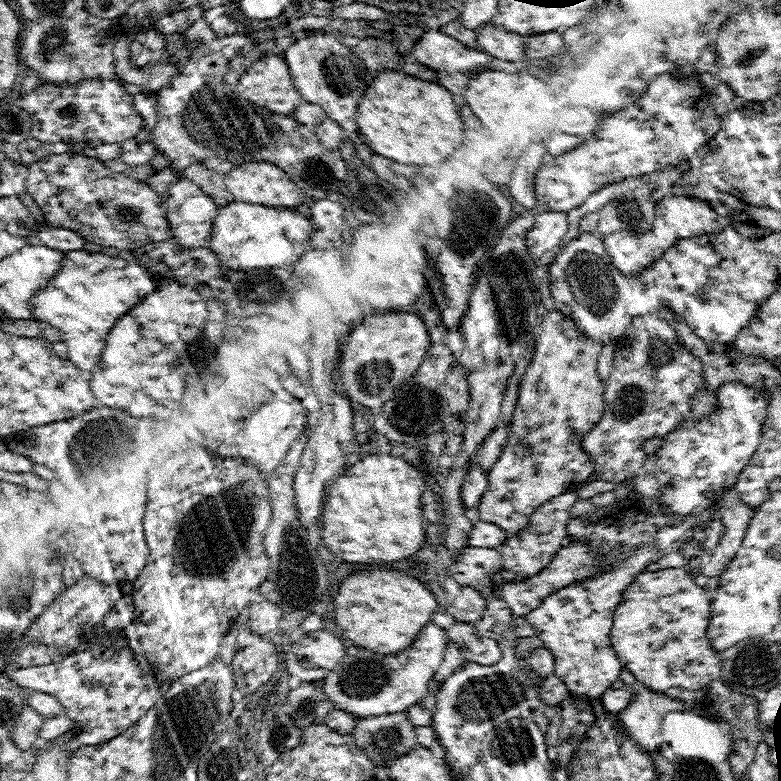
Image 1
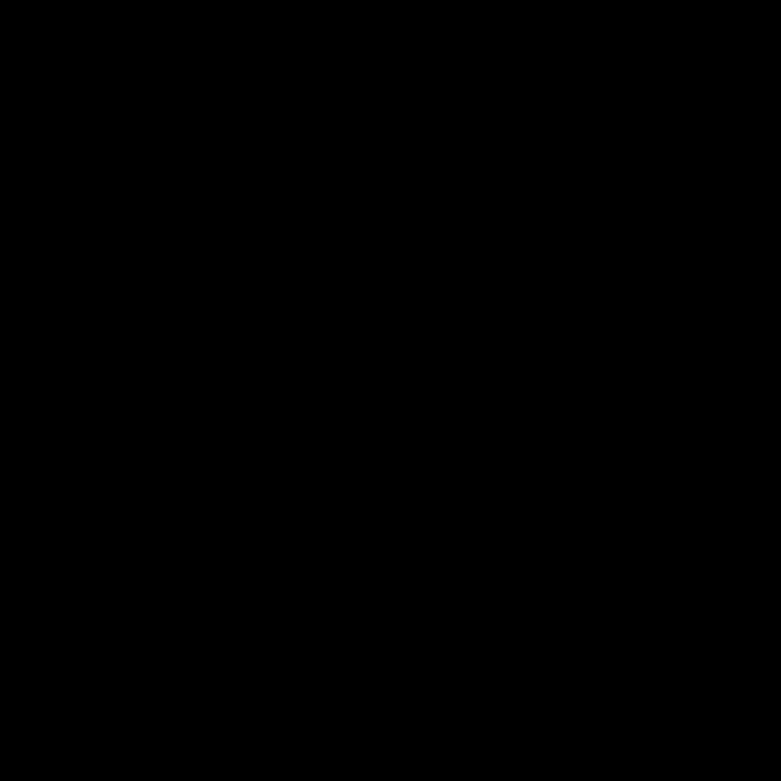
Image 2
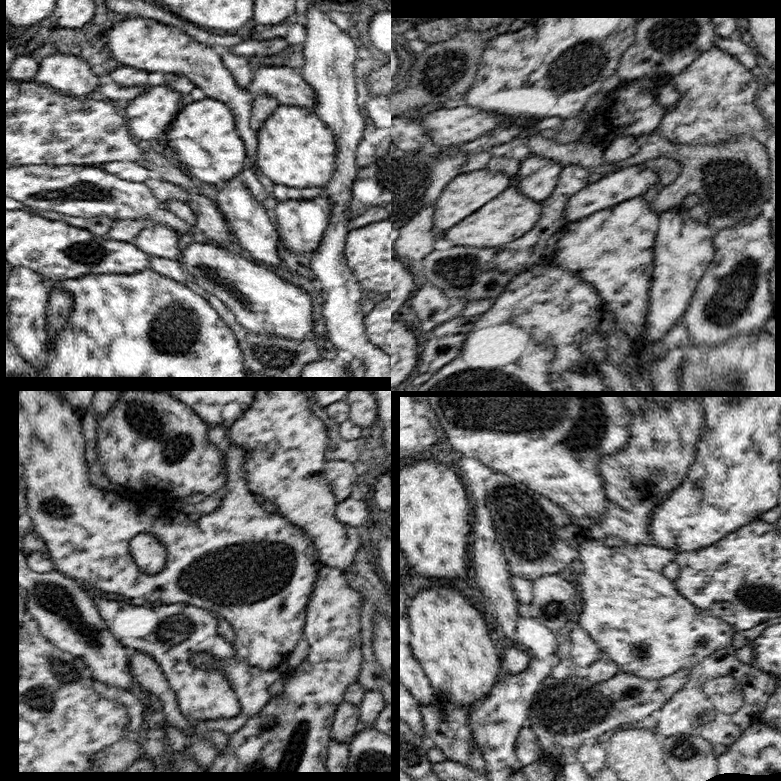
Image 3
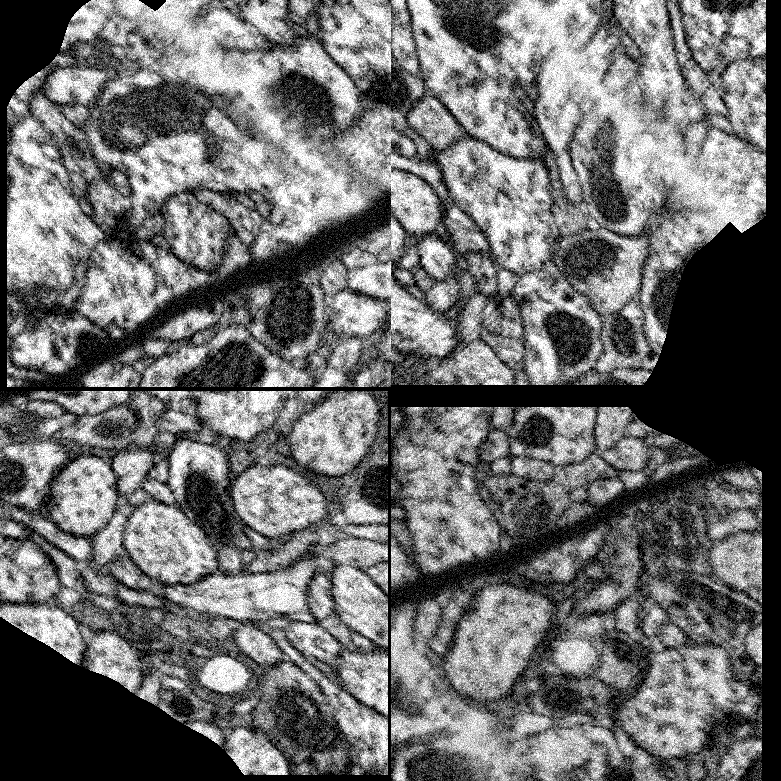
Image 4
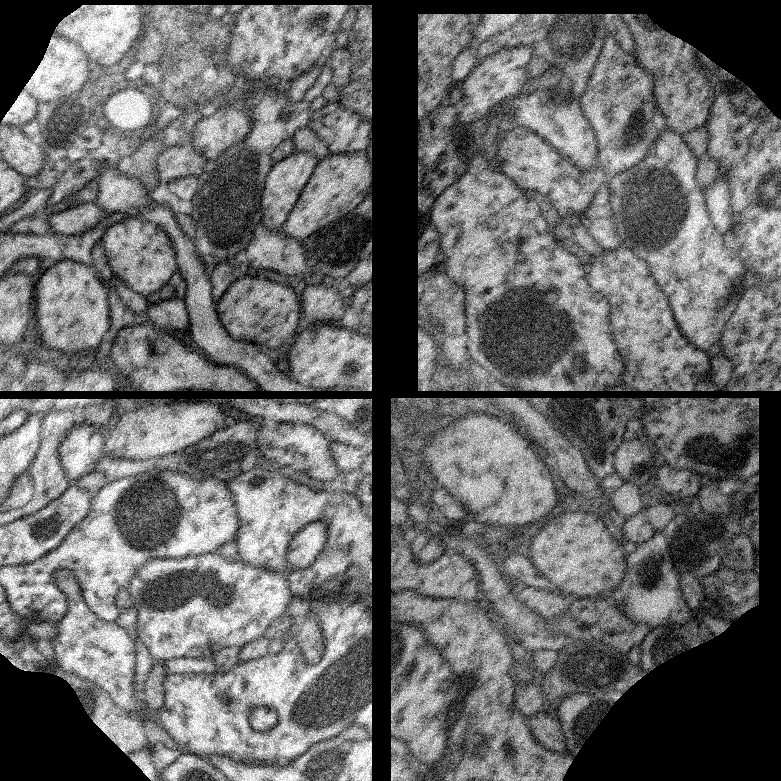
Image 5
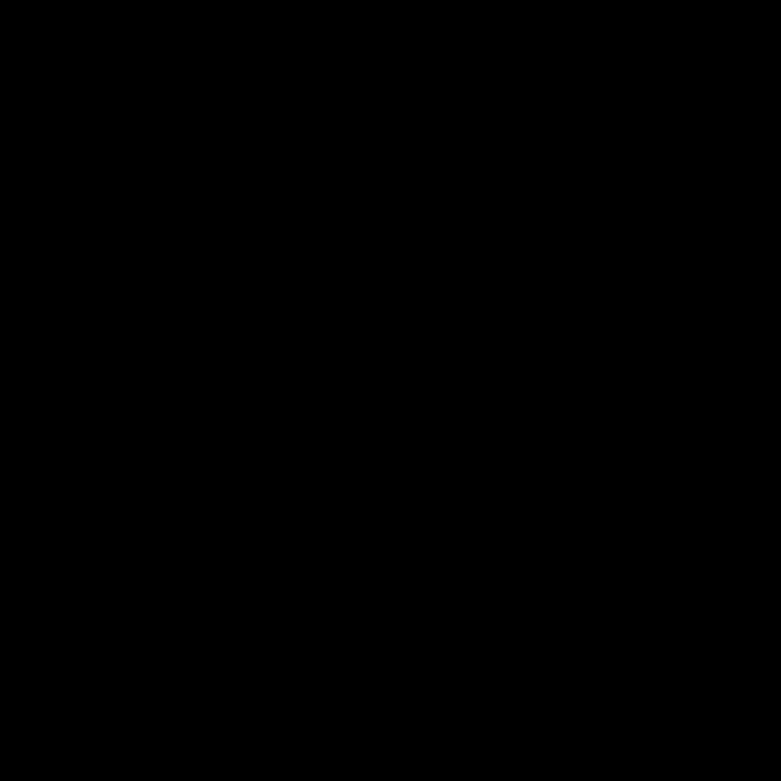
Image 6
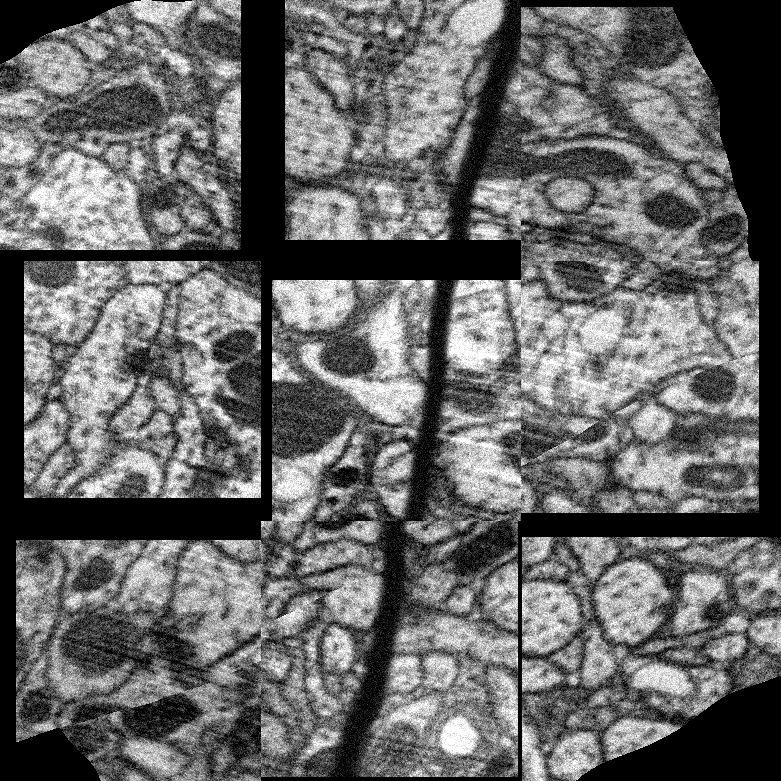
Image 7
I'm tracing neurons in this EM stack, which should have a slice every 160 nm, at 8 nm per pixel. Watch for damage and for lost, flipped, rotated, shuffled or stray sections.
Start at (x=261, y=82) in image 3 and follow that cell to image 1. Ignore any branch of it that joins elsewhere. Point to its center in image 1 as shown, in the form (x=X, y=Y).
(x=440, y=51)

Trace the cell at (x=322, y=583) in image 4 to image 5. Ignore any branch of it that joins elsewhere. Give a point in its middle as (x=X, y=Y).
(x=282, y=253)

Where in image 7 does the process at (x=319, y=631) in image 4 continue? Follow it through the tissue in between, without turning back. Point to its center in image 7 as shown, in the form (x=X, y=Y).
(x=400, y=674)

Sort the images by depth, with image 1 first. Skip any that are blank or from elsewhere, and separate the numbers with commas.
1, 5, 3, 7, 4

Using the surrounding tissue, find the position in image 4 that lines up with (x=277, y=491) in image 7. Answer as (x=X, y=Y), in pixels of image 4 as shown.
(x=461, y=64)

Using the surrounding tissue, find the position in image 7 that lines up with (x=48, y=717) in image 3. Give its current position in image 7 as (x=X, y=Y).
(x=663, y=12)

